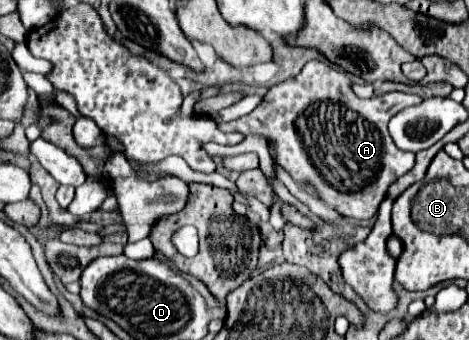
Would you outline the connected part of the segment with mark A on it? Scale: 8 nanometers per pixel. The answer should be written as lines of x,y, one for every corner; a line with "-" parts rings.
310,61
298,77
270,87
252,113
218,127
264,137
268,147
274,149
276,163
294,181
306,185
312,195
344,217
372,219
388,187
414,167
414,155
400,151
392,143
388,121
402,109
420,103
422,97
412,93
386,93
382,97
360,99
352,91
348,73
334,69
330,63

